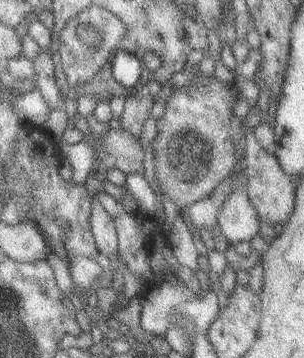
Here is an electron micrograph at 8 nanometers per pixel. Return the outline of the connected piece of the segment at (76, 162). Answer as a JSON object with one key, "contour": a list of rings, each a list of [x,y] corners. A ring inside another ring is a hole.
{"contour":[[[61,140],[56,144],[56,148],[59,149],[58,151],[62,157],[69,160],[71,167],[70,183],[78,185],[79,183],[84,183],[88,174],[99,174],[99,161],[95,159],[93,149],[85,141],[69,144]]]}

